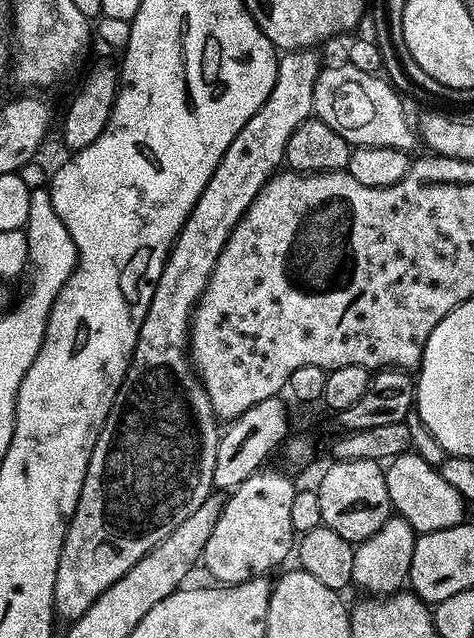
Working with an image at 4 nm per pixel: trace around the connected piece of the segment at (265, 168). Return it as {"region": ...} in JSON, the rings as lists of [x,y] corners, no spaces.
{"region":[[[308,48],[306,50],[289,50],[278,55],[277,80],[273,84],[273,92],[269,92],[269,100],[265,100],[265,104],[261,104],[261,108],[257,108],[257,112],[251,117],[249,124],[245,124],[245,128],[241,128],[241,132],[237,132],[237,140],[233,140],[233,144],[229,144],[225,156],[221,156],[221,160],[213,172],[209,184],[205,184],[197,204],[191,209],[191,214],[185,220],[183,227],[179,229],[175,243],[171,245],[171,252],[167,256],[167,262],[163,266],[161,276],[155,285],[153,300],[149,300],[149,312],[145,312],[145,320],[141,324],[141,332],[137,336],[137,344],[131,357],[131,363],[125,372],[121,388],[113,400],[113,408],[97,436],[97,444],[93,444],[93,452],[89,456],[89,468],[85,472],[85,480],[81,484],[81,496],[77,500],[77,508],[75,509],[75,514],[71,517],[71,523],[67,526],[67,535],[59,553],[57,580],[55,581],[55,612],[60,619],[74,620],[82,616],[118,578],[124,578],[127,575],[129,568],[133,568],[133,564],[137,564],[142,560],[153,547],[160,546],[165,540],[165,536],[169,536],[169,532],[173,532],[173,528],[177,528],[177,524],[181,524],[181,520],[185,520],[188,516],[193,516],[193,512],[197,512],[197,508],[201,508],[201,504],[205,504],[205,500],[213,493],[213,464],[217,460],[221,426],[215,417],[215,409],[205,392],[203,382],[196,374],[195,367],[191,365],[191,355],[189,353],[191,316],[195,312],[196,302],[198,302],[199,297],[203,295],[205,288],[209,284],[209,276],[217,264],[217,256],[221,256],[221,252],[225,248],[233,228],[243,219],[243,213],[249,208],[249,204],[253,204],[253,200],[258,196],[260,188],[268,182],[272,174],[276,173],[284,165],[287,157],[287,145],[289,144],[289,138],[293,136],[293,132],[297,132],[299,125],[307,118],[312,117],[314,84],[317,82],[321,69],[321,62],[319,62],[319,58],[315,53],[314,49]]]}

